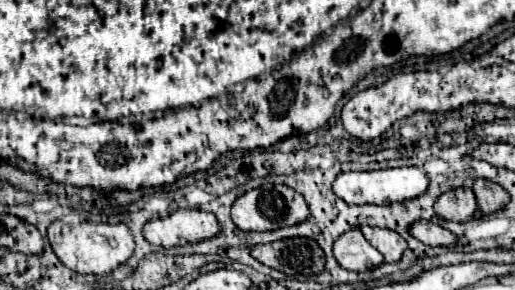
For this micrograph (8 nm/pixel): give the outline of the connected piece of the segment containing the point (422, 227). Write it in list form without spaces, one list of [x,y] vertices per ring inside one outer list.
[[[424,220],[412,224],[410,234],[416,240],[420,240],[420,242],[432,246],[432,248],[434,246],[456,246],[458,244],[458,238],[450,230],[446,230],[438,224],[432,224],[432,222],[424,222]]]

